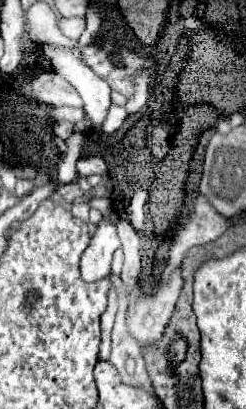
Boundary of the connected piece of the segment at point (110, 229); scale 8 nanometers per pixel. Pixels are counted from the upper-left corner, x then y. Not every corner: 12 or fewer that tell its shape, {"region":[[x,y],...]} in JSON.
{"region":[[117,215],[99,223],[81,255],[81,277],[95,283],[109,277],[121,245]]}

